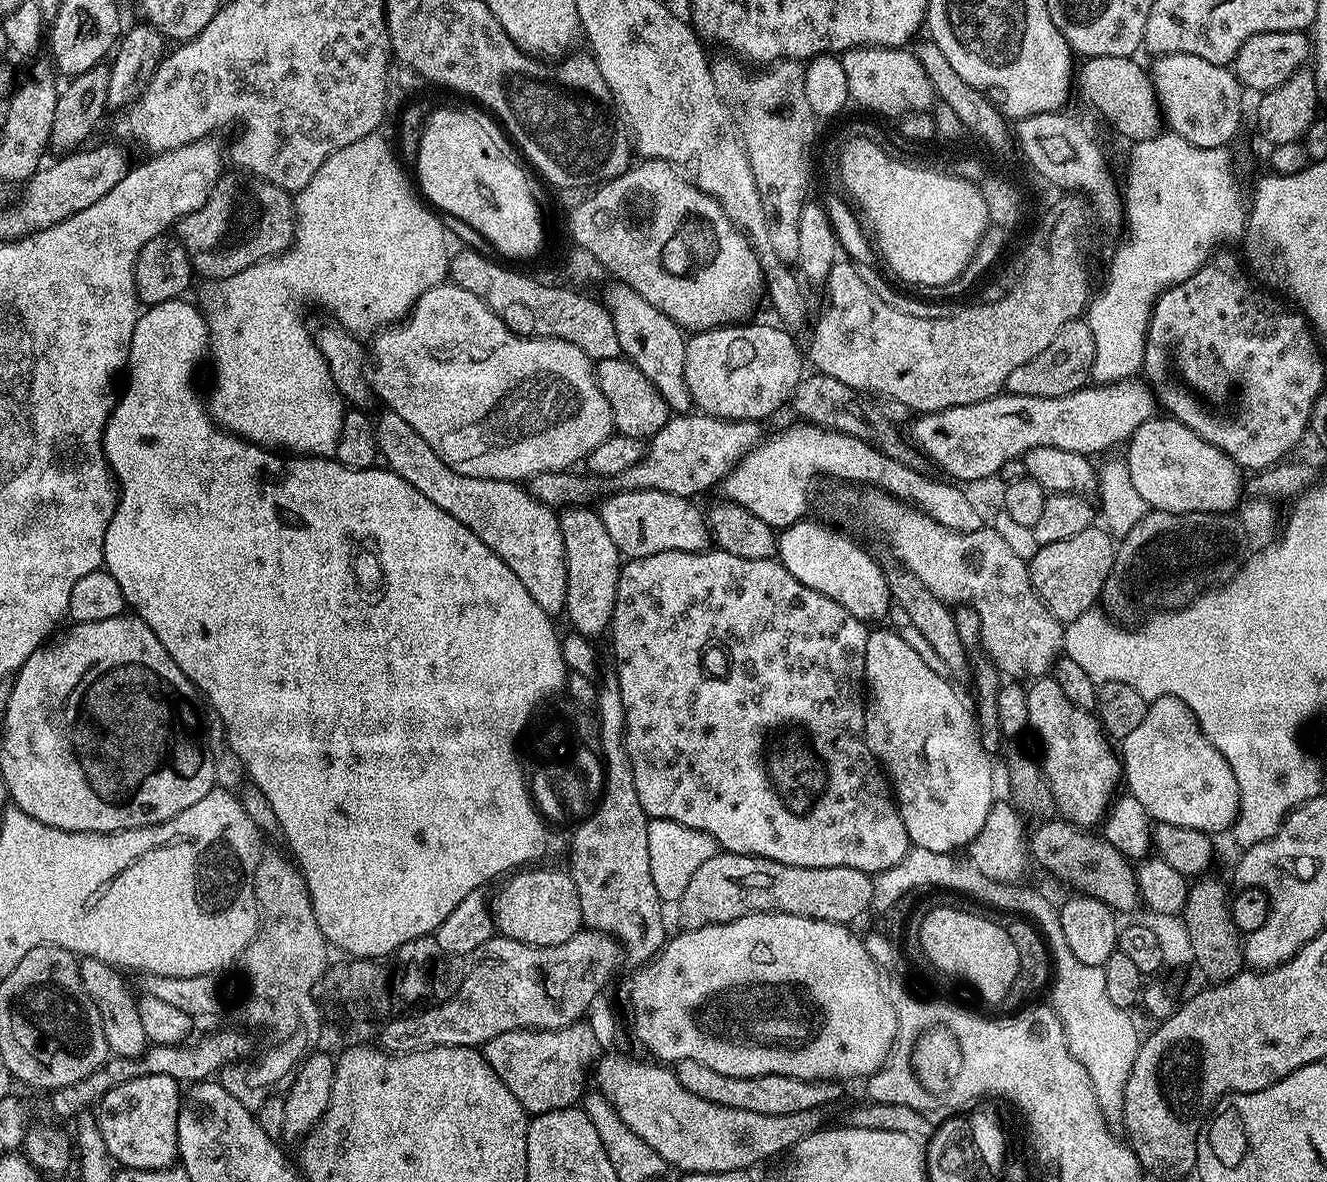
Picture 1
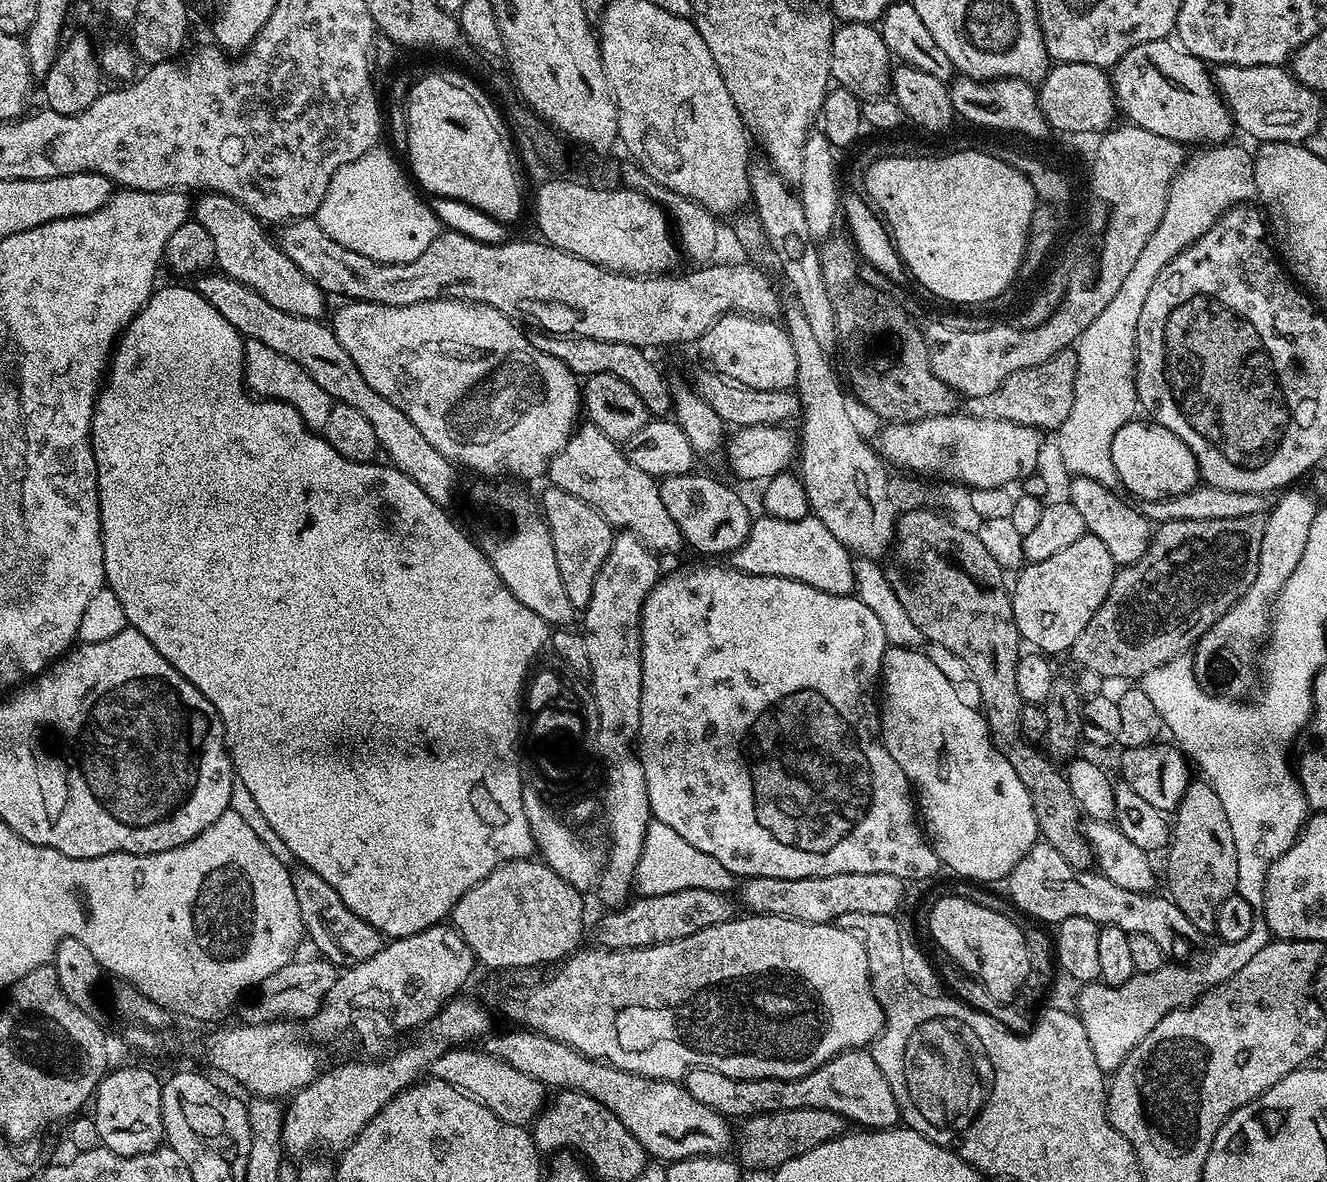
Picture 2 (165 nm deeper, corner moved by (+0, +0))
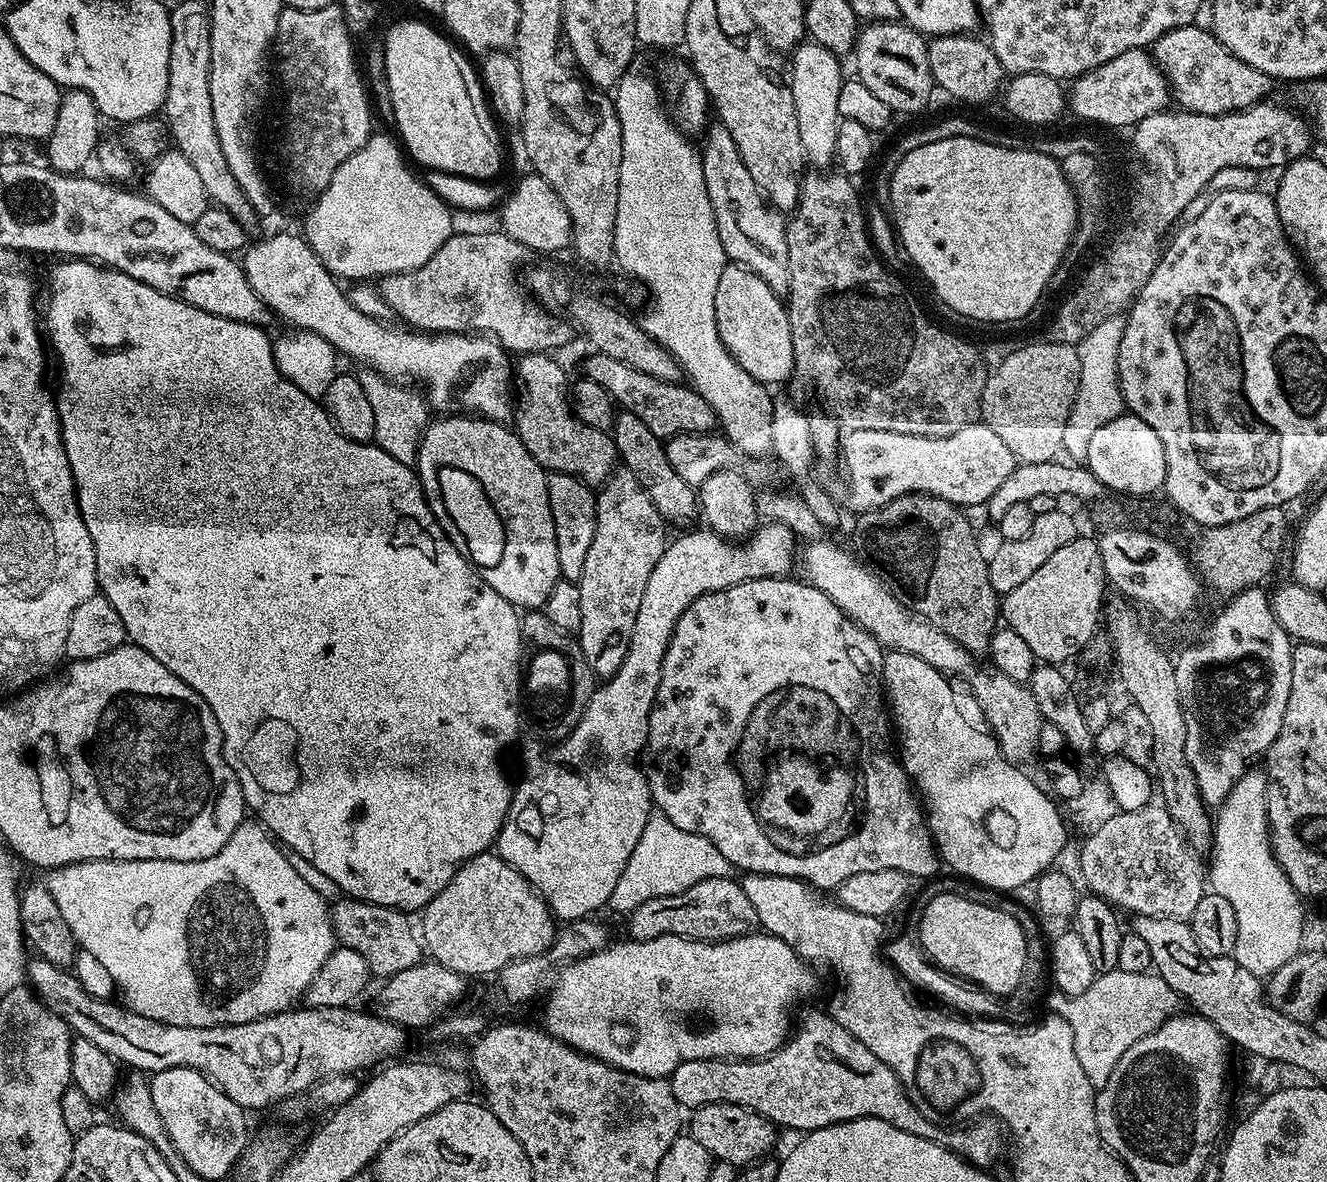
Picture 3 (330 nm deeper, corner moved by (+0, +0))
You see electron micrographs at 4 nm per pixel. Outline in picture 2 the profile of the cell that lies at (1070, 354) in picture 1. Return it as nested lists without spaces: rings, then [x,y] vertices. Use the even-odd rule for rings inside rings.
[[[1075,351],[1057,352],[1055,356],[1038,366],[1010,374],[1010,378],[1006,378],[1006,382],[1002,382],[995,396],[991,397],[990,404],[993,408],[991,411],[1002,420],[1009,420],[1012,423],[1037,430],[1059,429],[1070,414],[1070,406],[1074,398],[1075,377]]]

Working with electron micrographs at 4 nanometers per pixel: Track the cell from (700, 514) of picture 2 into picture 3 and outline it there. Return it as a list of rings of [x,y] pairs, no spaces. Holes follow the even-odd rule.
[[[623,410],[617,411],[610,435],[616,444],[616,454],[623,471],[633,476],[639,482],[640,488],[646,490],[646,494],[650,494],[650,502],[654,502],[654,510],[658,510],[661,518],[669,525],[677,524],[680,530],[695,525],[692,523],[698,520],[697,489],[691,484],[682,482],[682,478],[674,474],[670,466],[670,458],[666,458],[664,453],[665,441],[661,437],[650,434],[642,418]]]

